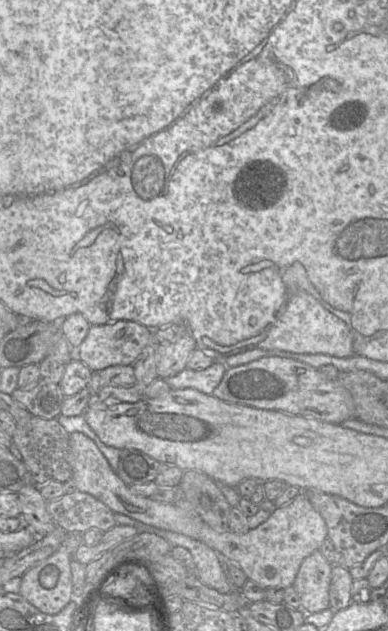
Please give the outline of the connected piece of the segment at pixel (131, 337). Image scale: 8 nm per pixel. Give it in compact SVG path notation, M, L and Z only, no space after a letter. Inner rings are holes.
M128 320L92 325L86 338L76 349L75 357L92 371L101 370L109 366L133 364L143 349L154 342L153 331L138 322Z

